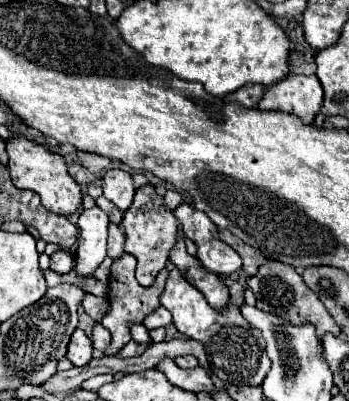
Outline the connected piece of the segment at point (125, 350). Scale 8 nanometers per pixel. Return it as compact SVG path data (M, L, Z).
M129 341L125 347L119 349L117 357L123 357L123 359L127 359L127 357L137 357L137 355L141 355L145 349L147 349L147 345L139 345L139 343L135 343L135 341Z

